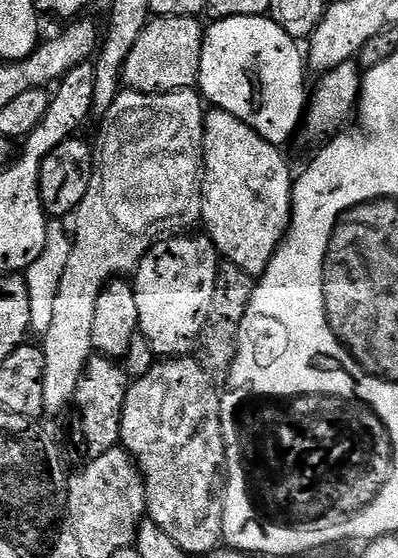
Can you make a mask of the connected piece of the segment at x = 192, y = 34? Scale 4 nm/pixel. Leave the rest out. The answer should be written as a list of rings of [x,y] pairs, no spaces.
[[[155,17],[146,23],[144,32],[136,36],[122,69],[121,85],[141,94],[173,92],[193,87],[198,81],[198,68],[204,37],[203,23],[193,18]]]

